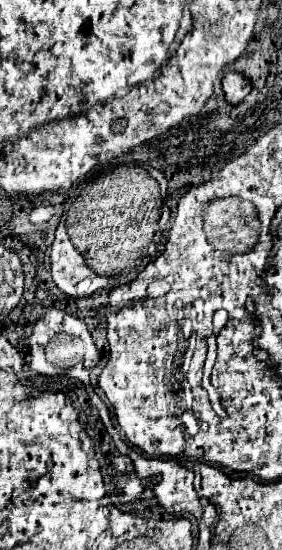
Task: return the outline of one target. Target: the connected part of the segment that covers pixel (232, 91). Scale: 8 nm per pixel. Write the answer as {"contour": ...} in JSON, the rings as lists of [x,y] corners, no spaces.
{"contour":[[[227,72],[227,76],[223,78],[223,92],[225,100],[235,106],[251,92],[251,82],[237,72]]]}

